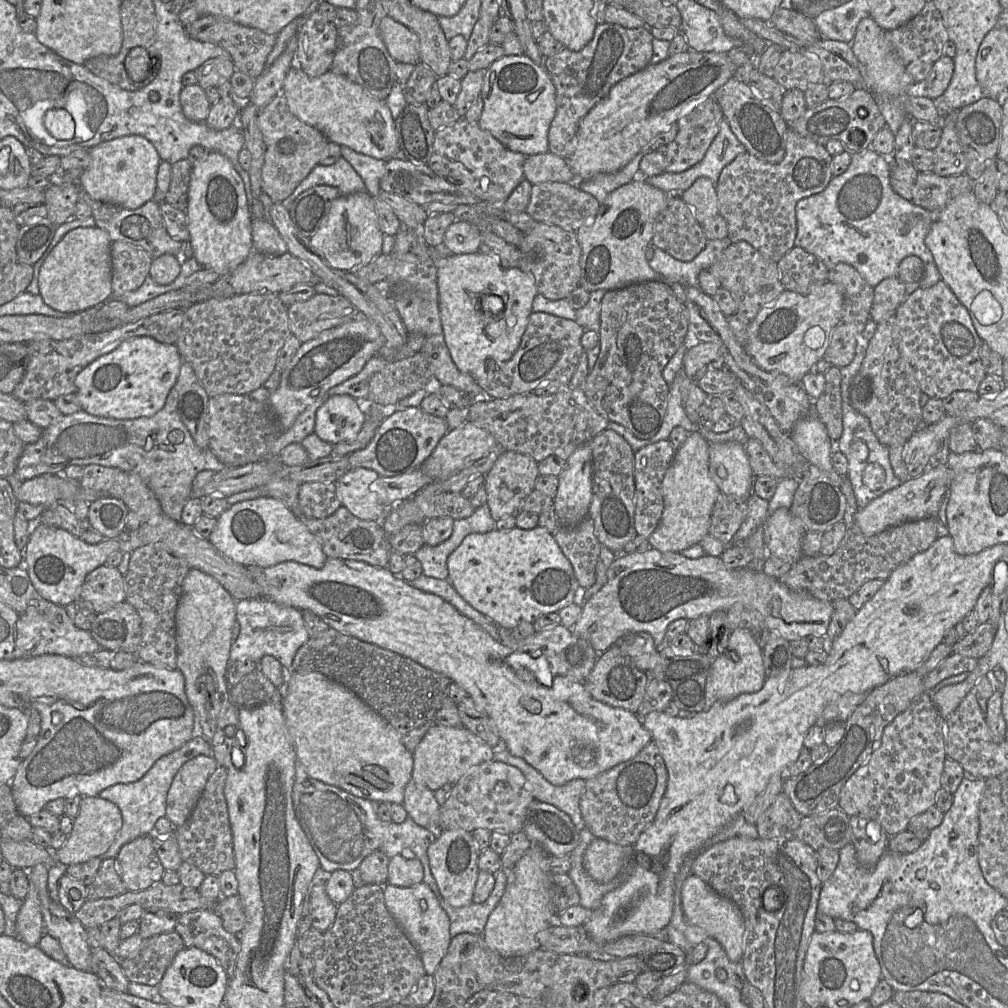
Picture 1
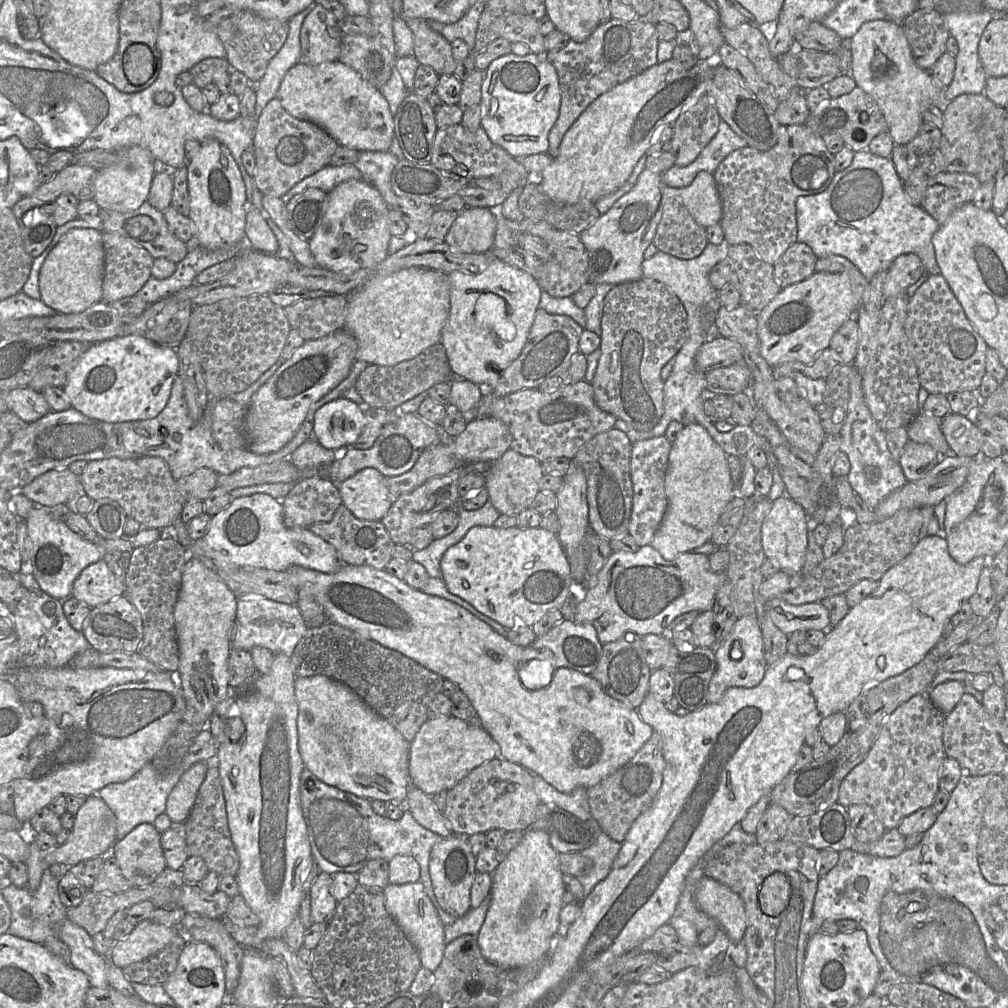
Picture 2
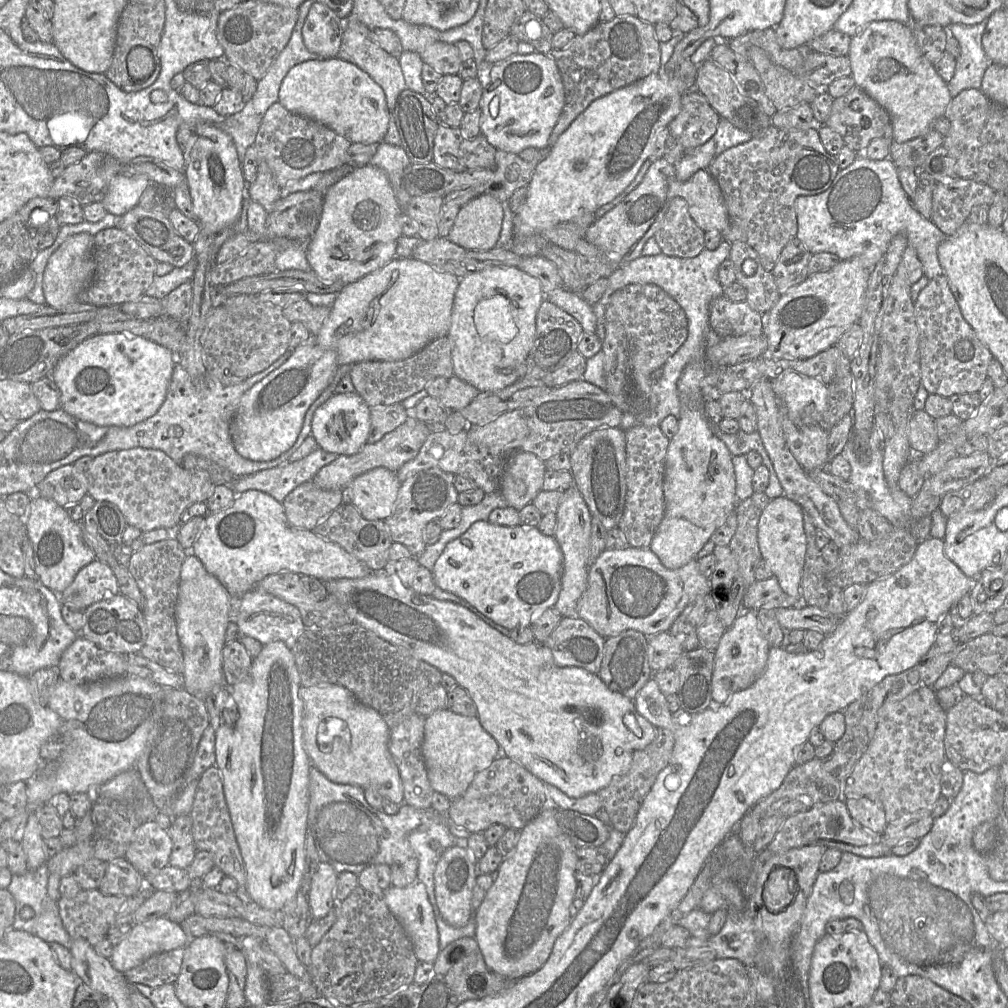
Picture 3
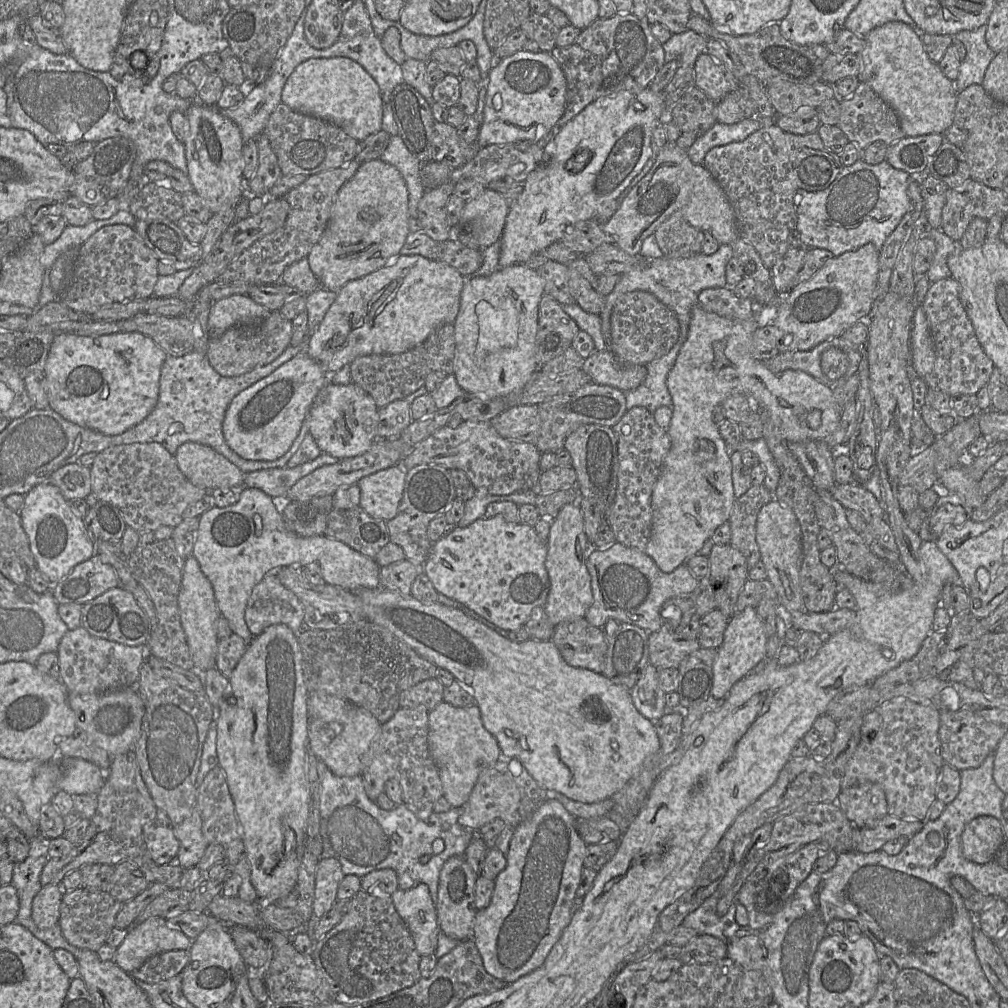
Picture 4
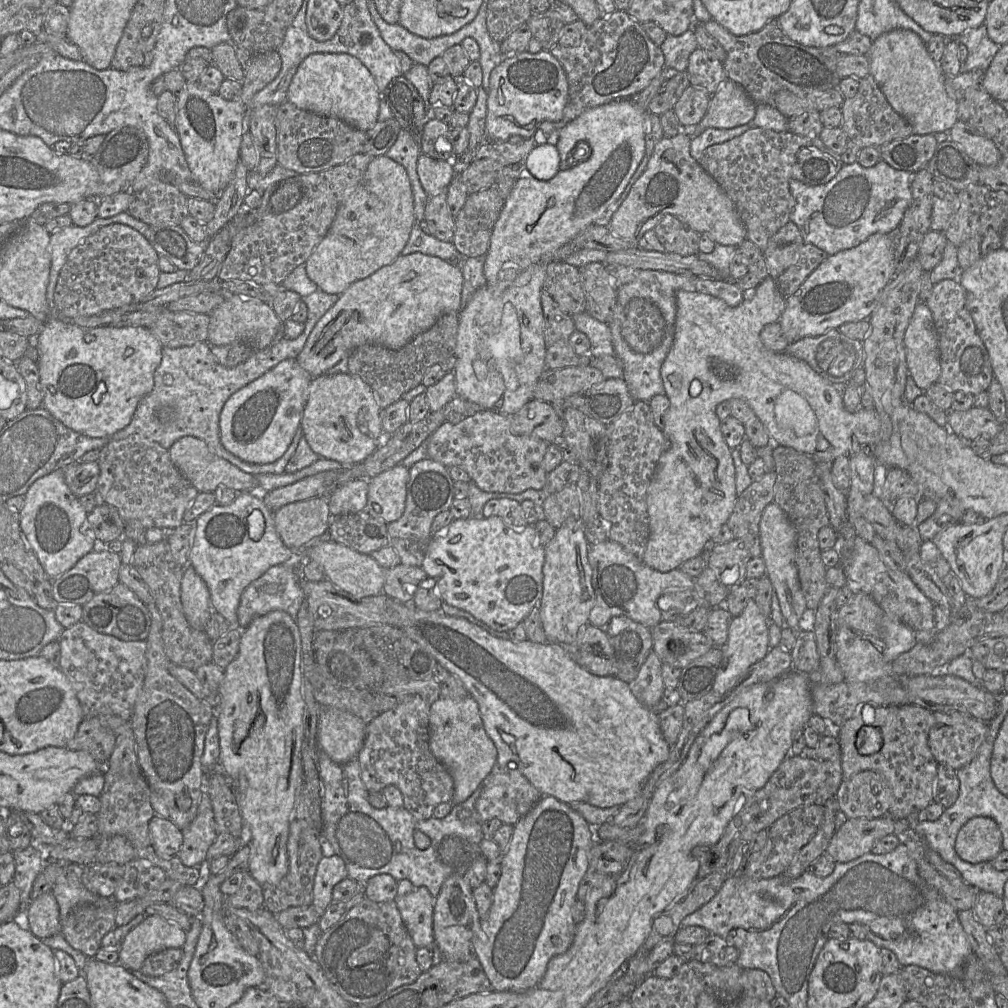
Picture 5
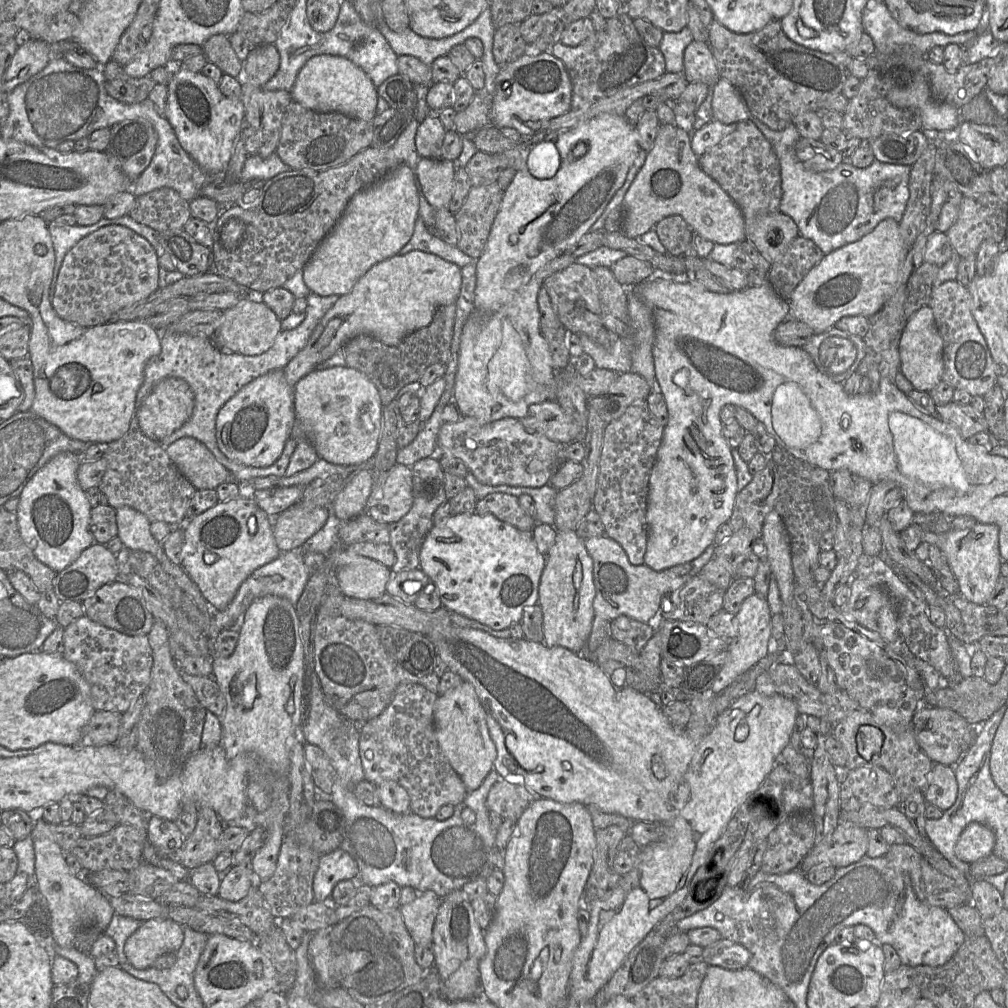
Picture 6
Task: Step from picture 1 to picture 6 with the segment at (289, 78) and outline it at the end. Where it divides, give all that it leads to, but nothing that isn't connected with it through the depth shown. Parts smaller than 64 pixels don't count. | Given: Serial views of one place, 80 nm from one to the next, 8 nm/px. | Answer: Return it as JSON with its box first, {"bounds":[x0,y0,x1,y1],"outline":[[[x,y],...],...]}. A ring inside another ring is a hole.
{"bounds":[290,54,377,121],"outline":[[[329,54],[310,58],[299,71],[290,91],[293,101],[316,112],[339,112],[365,121],[376,116],[377,87],[368,75],[349,59]]]}

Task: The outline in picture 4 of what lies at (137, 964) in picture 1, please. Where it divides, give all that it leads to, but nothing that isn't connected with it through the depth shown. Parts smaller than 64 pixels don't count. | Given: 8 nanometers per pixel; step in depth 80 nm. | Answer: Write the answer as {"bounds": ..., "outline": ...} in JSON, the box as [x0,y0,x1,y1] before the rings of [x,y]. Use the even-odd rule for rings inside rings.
{"bounds":[130,949,189,983],"outline":[[[189,949],[165,951],[150,957],[140,968],[130,974],[135,981],[158,983],[180,974],[189,959]]]}

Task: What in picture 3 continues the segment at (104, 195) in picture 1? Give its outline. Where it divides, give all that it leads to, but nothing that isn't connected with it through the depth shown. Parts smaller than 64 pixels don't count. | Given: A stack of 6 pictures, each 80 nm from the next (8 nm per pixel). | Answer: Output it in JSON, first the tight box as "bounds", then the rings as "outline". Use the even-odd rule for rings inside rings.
{"bounds":[101,175,150,216],"outline":[[[116,175],[110,182],[105,197],[101,201],[109,214],[122,216],[139,203],[150,181],[145,175]]]}

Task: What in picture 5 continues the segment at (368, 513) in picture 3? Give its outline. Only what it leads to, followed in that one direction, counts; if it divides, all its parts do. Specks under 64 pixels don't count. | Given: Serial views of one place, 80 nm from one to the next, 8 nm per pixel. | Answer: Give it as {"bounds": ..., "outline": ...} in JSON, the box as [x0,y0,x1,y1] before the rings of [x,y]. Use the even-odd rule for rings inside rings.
{"bounds":[365,463,409,524],"outline":[[[401,463],[368,480],[365,510],[387,524],[398,520],[405,510],[408,481],[409,468]]]}

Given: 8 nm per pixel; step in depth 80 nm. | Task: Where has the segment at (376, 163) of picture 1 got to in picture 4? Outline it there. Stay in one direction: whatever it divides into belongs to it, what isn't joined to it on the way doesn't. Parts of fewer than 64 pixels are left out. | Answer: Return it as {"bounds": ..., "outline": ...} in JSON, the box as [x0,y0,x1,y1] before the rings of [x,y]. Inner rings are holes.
{"bounds":[379,134,425,218],"outline":[[[399,134],[391,136],[379,158],[396,167],[404,178],[409,193],[409,216],[417,218],[418,203],[425,193],[419,174],[423,163],[411,154]]]}

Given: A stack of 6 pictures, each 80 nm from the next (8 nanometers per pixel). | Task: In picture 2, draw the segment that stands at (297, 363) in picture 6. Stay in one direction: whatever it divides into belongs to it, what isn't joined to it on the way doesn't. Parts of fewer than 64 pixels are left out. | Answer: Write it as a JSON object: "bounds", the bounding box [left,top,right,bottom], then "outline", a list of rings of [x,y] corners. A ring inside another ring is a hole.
{"bounds":[343,266,451,366],"outline":[[[411,266],[388,276],[374,277],[350,291],[343,330],[357,341],[356,360],[382,366],[396,365],[410,360],[426,348],[441,342],[442,329],[450,310],[451,283],[449,274],[427,267]]]}

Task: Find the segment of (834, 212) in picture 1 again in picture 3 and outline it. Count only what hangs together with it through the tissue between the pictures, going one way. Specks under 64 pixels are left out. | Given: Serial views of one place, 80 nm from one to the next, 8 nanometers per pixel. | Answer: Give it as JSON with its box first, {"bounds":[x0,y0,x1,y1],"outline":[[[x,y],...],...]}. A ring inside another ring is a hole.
{"bounds":[794,154,947,280],"outline":[[[858,154],[850,166],[838,171],[827,190],[816,195],[798,196],[794,204],[796,237],[812,254],[833,253],[841,260],[857,257],[864,268],[872,271],[891,239],[903,233],[908,245],[916,250],[924,275],[930,280],[944,275],[938,259],[938,246],[947,236],[912,205],[899,181],[897,167],[890,158],[871,160]]]}

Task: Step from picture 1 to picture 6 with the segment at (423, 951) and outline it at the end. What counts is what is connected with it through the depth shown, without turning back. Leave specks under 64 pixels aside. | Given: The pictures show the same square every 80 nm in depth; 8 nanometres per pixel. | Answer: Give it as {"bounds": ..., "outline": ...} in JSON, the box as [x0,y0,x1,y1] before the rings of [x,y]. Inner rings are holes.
{"bounds":[399,890,441,946],"outline":[[[431,890],[418,893],[416,898],[399,907],[404,925],[415,945],[431,946],[432,930],[441,898]]]}

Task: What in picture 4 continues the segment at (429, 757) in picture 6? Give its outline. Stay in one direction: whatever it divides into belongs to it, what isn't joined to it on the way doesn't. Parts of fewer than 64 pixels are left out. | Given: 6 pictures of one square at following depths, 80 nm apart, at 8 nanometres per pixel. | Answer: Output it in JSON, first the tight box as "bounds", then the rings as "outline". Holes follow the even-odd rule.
{"bounds":[361,706,443,820],"outline":[[[424,706],[400,708],[394,716],[381,725],[379,734],[369,750],[361,757],[364,789],[375,802],[390,779],[396,779],[402,789],[404,805],[419,819],[427,820],[435,802],[443,796],[439,772],[428,750],[428,716]]]}

